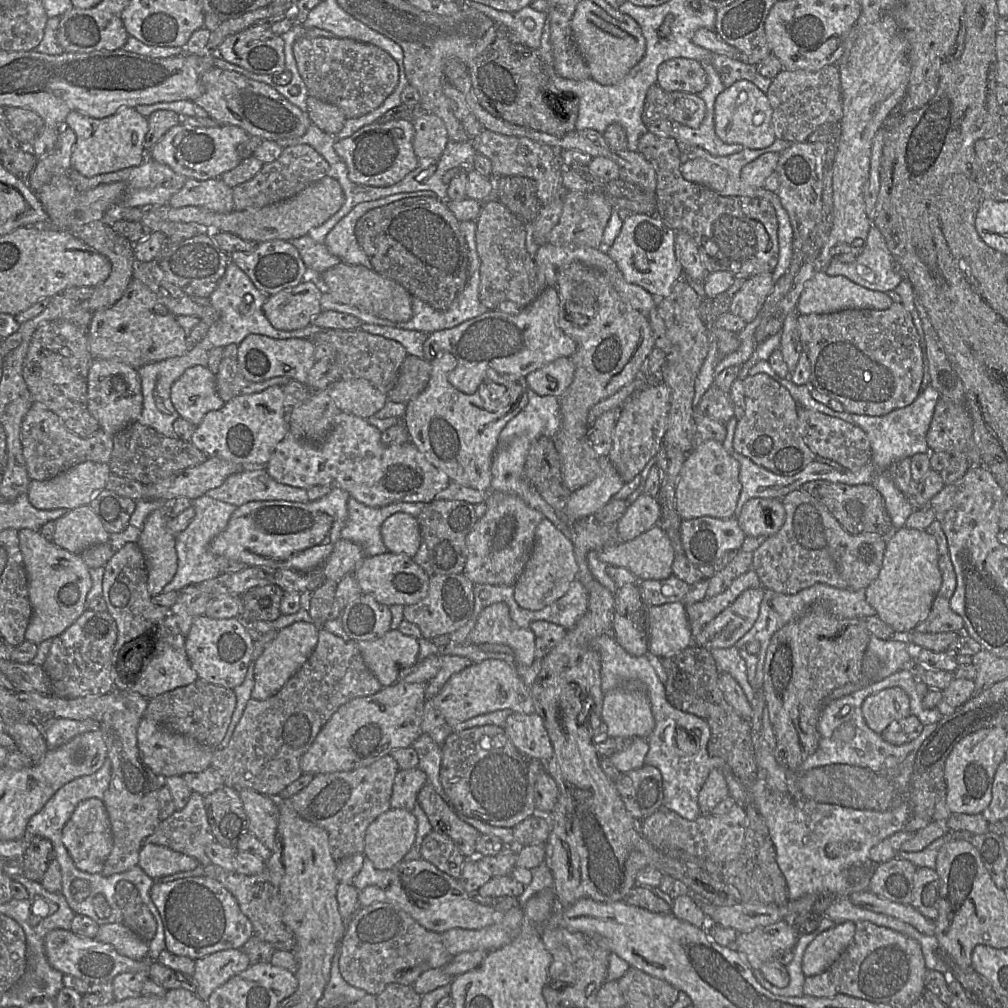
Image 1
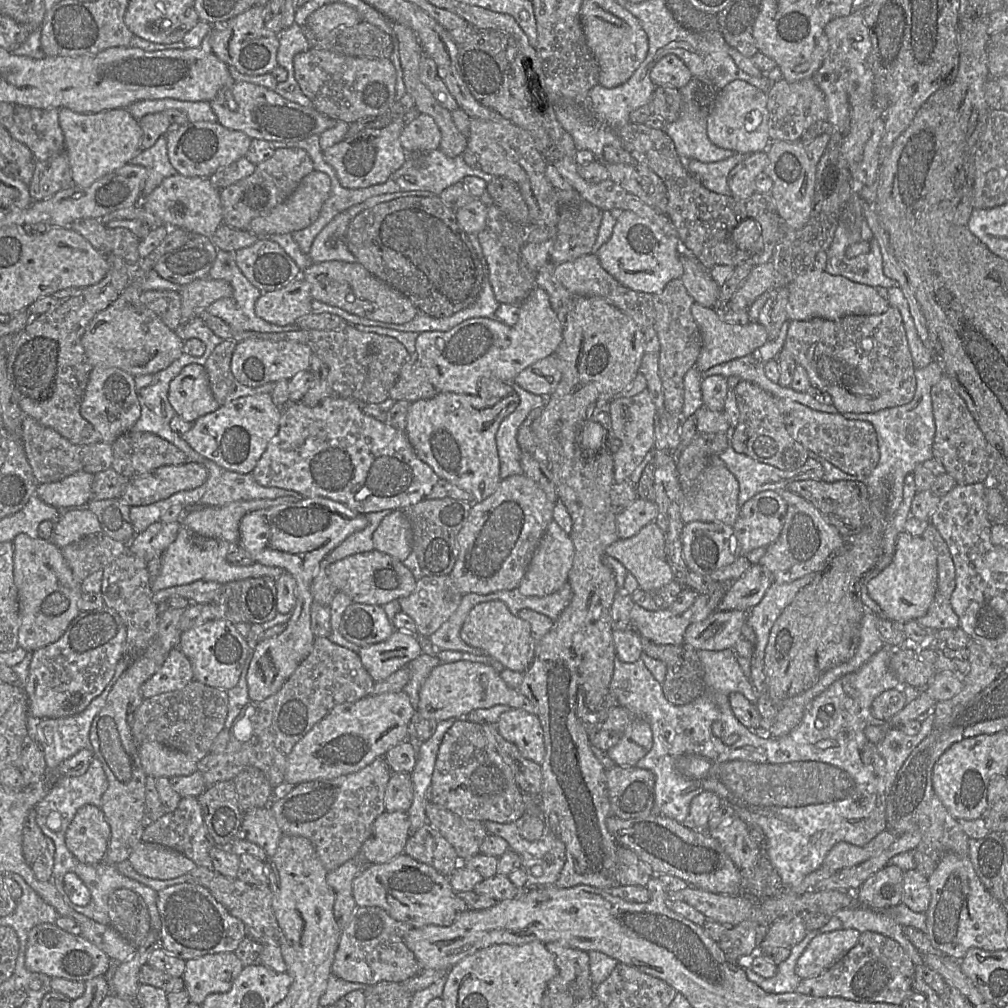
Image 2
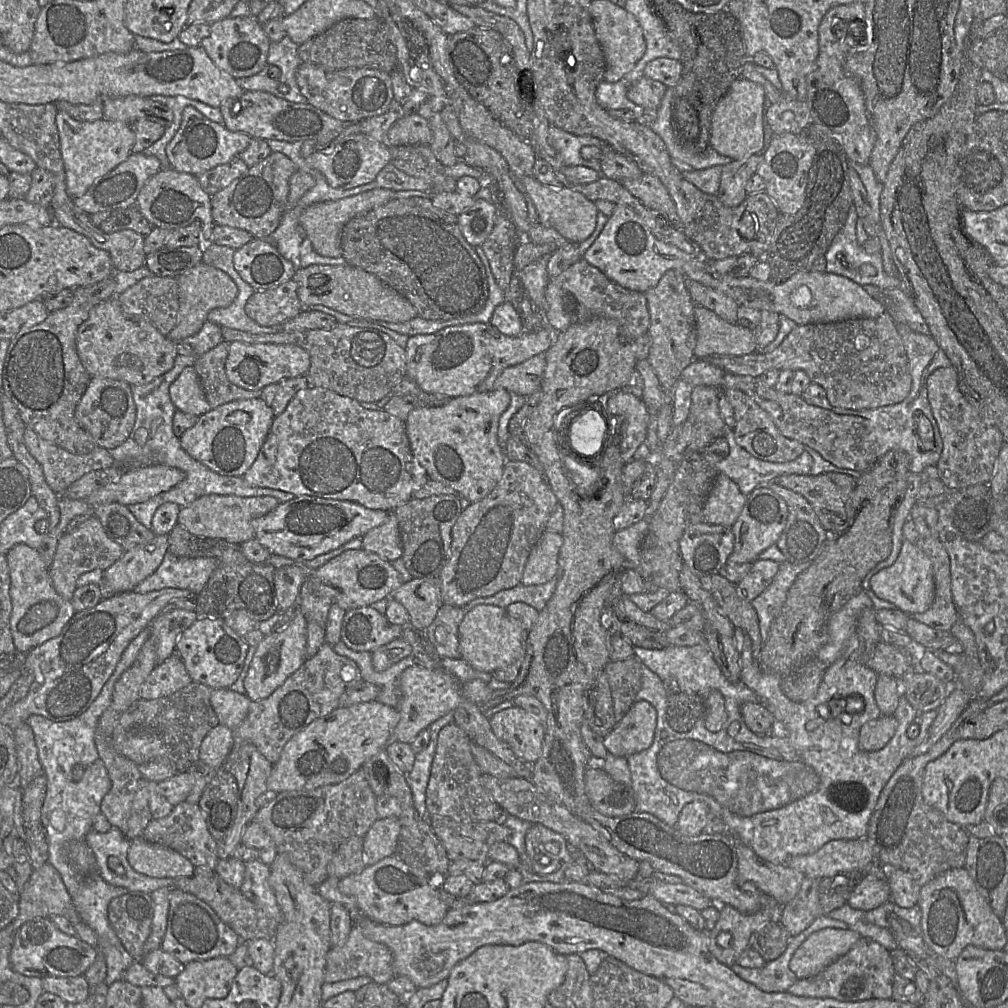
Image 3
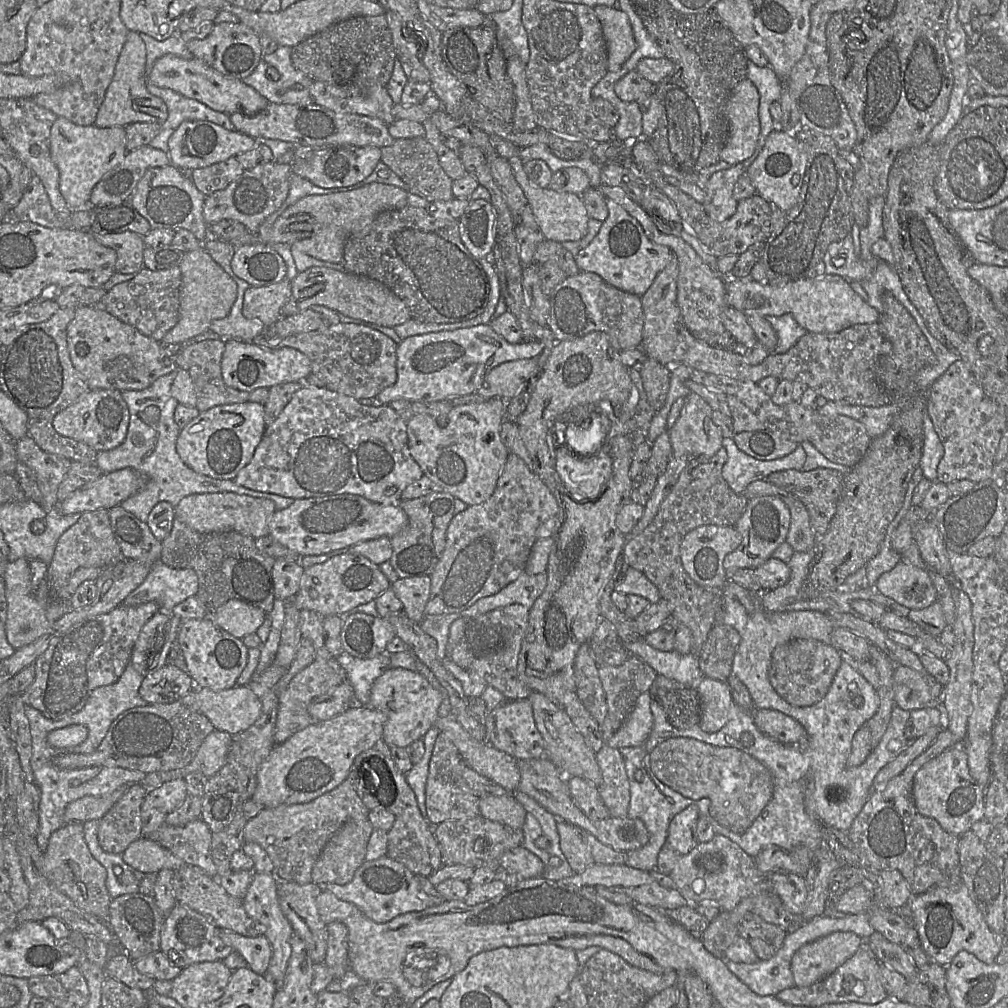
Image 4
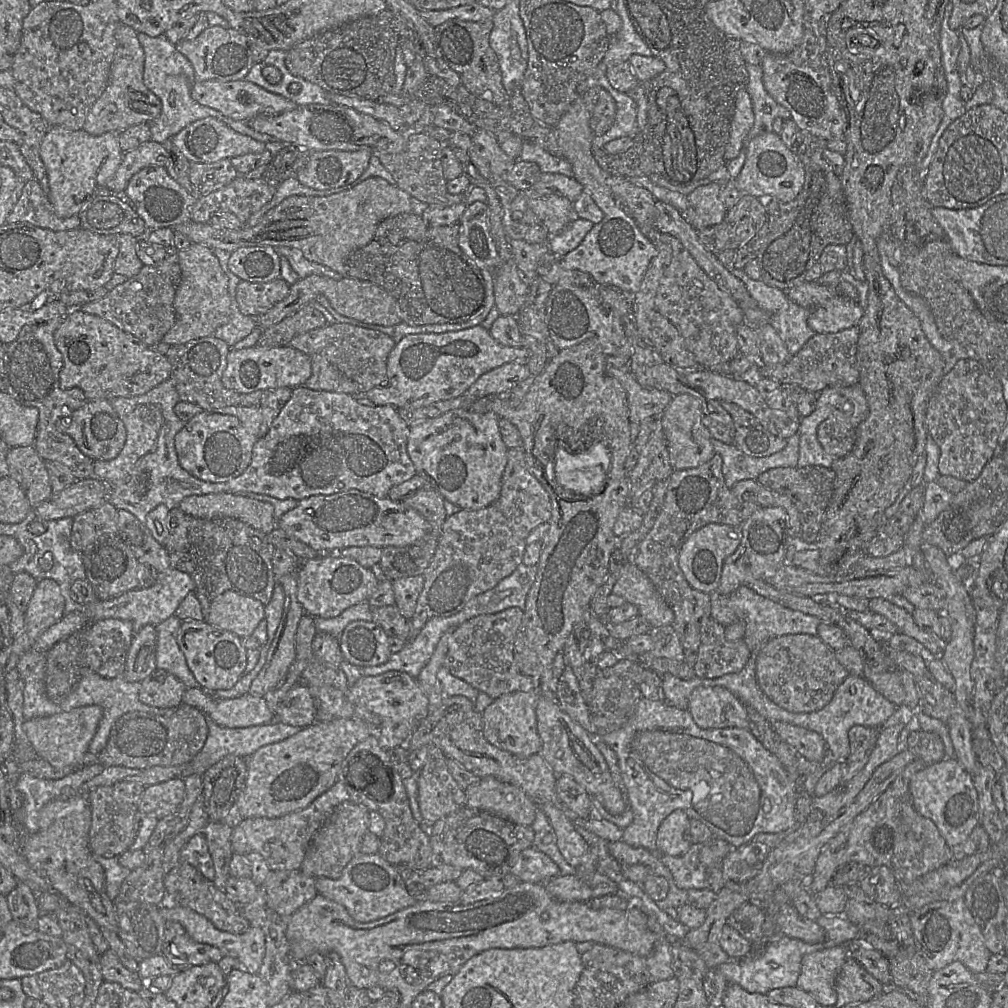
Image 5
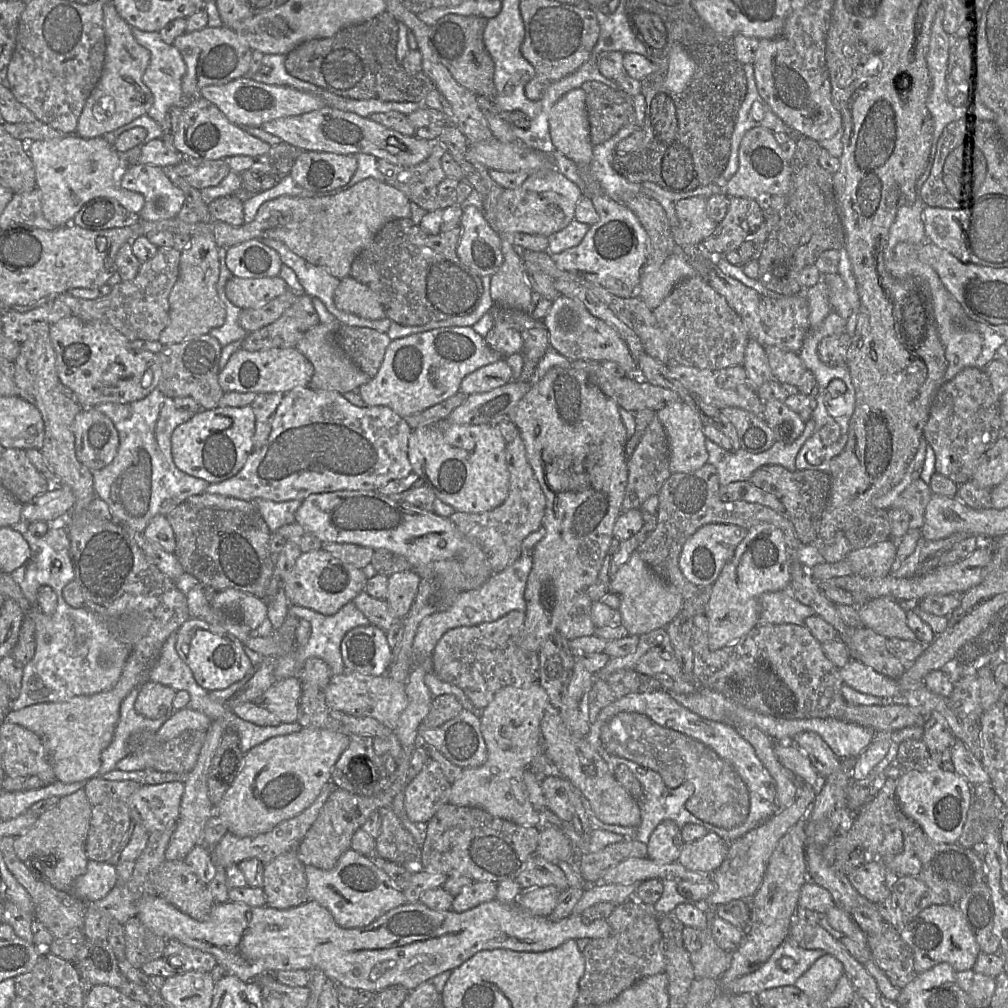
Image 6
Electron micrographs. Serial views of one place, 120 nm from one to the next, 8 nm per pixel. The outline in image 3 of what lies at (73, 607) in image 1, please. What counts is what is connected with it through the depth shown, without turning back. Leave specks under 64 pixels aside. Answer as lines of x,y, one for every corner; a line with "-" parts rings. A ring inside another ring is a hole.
17,544
6,554
10,575
10,630
17,654
25,655
31,649
57,637
75,614
70,600
62,598
54,589
49,567
38,550

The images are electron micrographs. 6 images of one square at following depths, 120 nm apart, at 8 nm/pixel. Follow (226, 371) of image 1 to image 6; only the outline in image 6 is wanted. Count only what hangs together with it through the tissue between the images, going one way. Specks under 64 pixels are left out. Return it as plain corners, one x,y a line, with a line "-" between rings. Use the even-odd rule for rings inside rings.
210,334
192,337
177,344
164,345
157,353
161,362
162,375
157,389
168,398
192,398
201,410
211,410
218,406
224,391
219,385
220,357
222,346

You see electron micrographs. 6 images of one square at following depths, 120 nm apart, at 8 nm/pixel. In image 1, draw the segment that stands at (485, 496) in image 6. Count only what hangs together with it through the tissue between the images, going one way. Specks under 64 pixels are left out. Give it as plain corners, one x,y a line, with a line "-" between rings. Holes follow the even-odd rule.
449,352
439,353
430,361
432,370
426,389
406,405
403,417
410,441
423,454
428,462
443,471
451,481
482,492
491,490
492,460
498,446
498,438
505,425
515,417
528,403
526,390
519,384
518,378
494,378
493,383
485,386
485,379
473,394
465,394
448,381
448,374
457,366
457,359

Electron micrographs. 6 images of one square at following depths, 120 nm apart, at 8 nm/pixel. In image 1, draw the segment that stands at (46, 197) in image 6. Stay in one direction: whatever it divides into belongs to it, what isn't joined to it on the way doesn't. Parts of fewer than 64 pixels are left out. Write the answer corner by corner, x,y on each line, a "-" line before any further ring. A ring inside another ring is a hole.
123,108
112,116
94,119
78,112
70,112
65,119
65,126
76,135
71,156
71,168
85,177
113,173
129,167
141,165
147,152
144,149
148,120
134,108

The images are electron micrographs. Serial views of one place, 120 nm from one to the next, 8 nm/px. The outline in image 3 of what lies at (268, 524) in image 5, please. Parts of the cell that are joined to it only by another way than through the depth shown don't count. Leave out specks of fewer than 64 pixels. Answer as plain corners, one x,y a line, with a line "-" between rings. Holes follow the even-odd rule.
206,495
181,507
177,523
196,536
223,539
234,544
241,544
255,538
252,521
273,511
280,503
272,496

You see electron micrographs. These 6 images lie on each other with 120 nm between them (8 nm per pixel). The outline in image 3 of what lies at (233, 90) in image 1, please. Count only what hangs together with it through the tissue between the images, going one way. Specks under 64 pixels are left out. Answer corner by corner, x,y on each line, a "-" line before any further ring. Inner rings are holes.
244,91
239,98
224,100
219,110
226,129
231,132
246,133
251,138
263,140
287,142
317,140
329,134
338,134
352,124
352,122
337,120
309,103
289,102
263,91
-
236,102
242,105
242,109
234,114
231,107

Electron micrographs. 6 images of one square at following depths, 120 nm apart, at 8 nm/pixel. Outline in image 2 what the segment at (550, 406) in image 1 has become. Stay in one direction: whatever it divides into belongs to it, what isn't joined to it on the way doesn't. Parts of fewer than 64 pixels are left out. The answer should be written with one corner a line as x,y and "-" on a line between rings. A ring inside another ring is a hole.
512,382
512,386
520,398
520,403
510,415
502,420
496,433
501,479
524,474
521,466
523,451
517,442
517,432
530,411
544,406
547,399
547,397
526,391
516,383

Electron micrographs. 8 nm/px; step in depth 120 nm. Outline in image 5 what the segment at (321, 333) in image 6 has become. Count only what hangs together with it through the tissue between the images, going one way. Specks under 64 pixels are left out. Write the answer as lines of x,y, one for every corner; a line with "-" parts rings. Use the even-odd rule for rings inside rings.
313,355
311,357
312,372
304,386
311,390
322,390
336,393
346,393
355,400
366,397
360,391
360,386
344,376
324,357

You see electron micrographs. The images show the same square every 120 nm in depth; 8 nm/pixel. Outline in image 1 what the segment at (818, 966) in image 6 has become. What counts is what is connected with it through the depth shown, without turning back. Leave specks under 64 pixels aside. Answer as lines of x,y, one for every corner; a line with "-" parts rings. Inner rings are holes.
845,921
817,935
803,954
801,968
805,977
827,970
849,946
855,931
855,923

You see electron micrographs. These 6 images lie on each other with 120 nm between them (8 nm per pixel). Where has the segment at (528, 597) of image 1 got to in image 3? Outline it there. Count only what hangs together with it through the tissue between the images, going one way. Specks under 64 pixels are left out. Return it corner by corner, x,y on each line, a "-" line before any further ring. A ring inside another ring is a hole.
544,531
530,552
521,583
525,586
541,585
555,578
562,545
561,533

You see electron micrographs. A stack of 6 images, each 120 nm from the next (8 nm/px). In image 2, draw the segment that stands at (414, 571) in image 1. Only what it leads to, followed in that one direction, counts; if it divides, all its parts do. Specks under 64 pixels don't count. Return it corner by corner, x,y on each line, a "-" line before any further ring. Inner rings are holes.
377,550
337,560
326,567
326,574
336,590
348,595
352,602
380,606
410,595
417,582
401,561

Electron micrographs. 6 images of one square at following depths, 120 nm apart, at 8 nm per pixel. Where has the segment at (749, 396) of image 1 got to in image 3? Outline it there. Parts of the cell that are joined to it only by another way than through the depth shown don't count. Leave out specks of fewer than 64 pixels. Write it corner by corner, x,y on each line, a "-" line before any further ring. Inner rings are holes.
722,389
734,410
734,438
741,448
760,460
784,463
793,461
805,451
805,445
781,434
771,416
751,397
737,389

